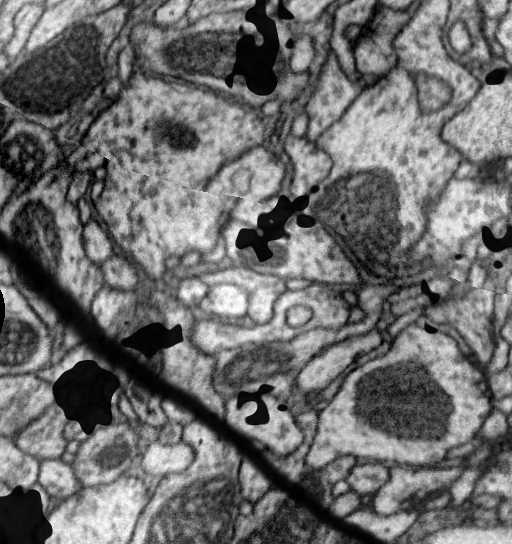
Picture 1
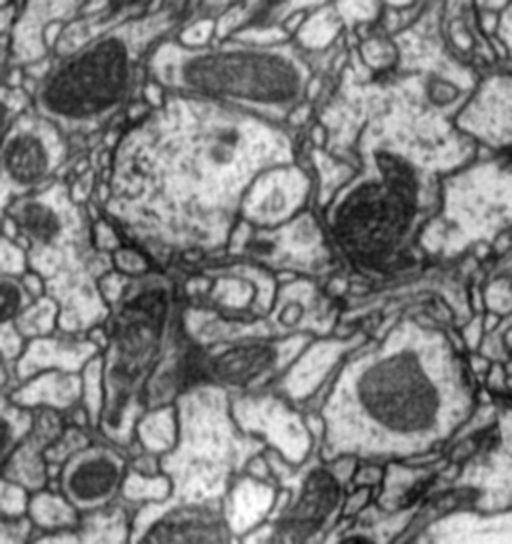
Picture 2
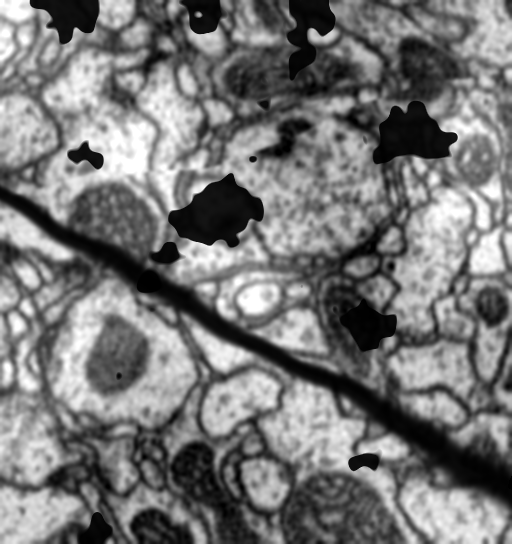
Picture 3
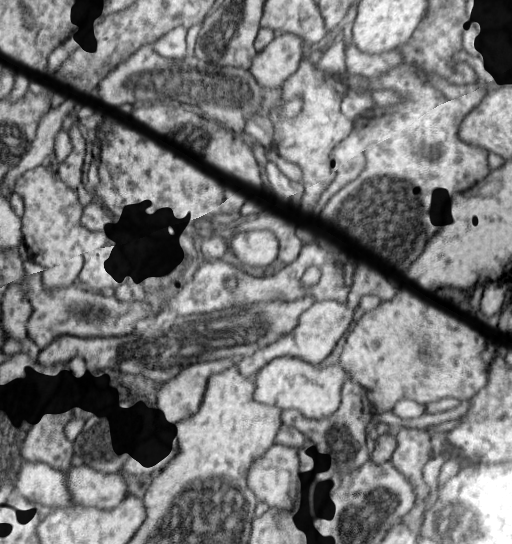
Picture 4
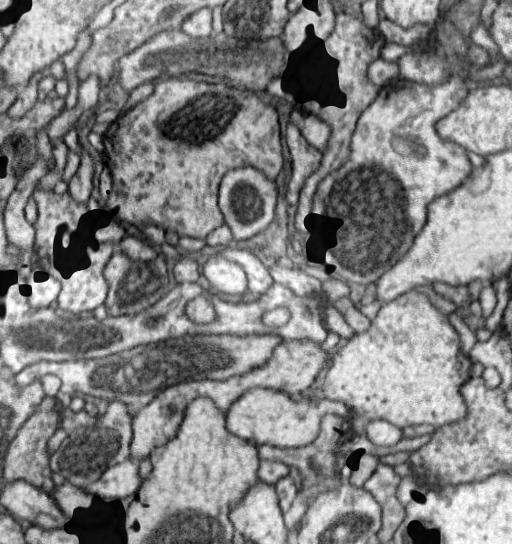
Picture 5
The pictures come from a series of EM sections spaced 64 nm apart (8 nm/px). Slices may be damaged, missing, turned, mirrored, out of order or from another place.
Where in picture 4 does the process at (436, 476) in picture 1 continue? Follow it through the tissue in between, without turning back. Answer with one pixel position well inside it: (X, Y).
(414, 445)

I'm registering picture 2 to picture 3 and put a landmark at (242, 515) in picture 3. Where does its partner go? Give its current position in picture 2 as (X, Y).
(271, 540)

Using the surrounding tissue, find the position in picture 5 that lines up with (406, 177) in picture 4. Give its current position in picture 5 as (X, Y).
(393, 171)

